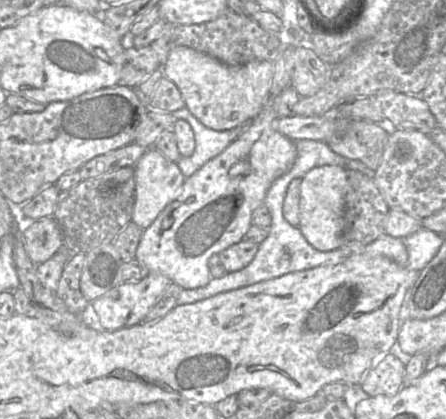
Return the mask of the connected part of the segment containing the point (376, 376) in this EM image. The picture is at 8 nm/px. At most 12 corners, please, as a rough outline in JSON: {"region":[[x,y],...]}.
{"region":[[381,354],[362,378],[370,396],[394,395],[404,386],[405,365]]}

